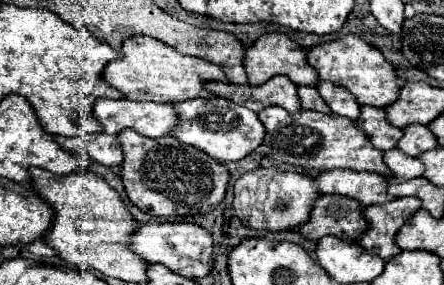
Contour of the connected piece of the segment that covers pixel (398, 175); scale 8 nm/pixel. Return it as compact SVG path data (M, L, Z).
M397 147L385 151L383 161L393 173L391 177L387 177L387 183L403 183L403 181L409 181L413 177L423 175L423 163L419 159L415 159L415 157L407 157Z

